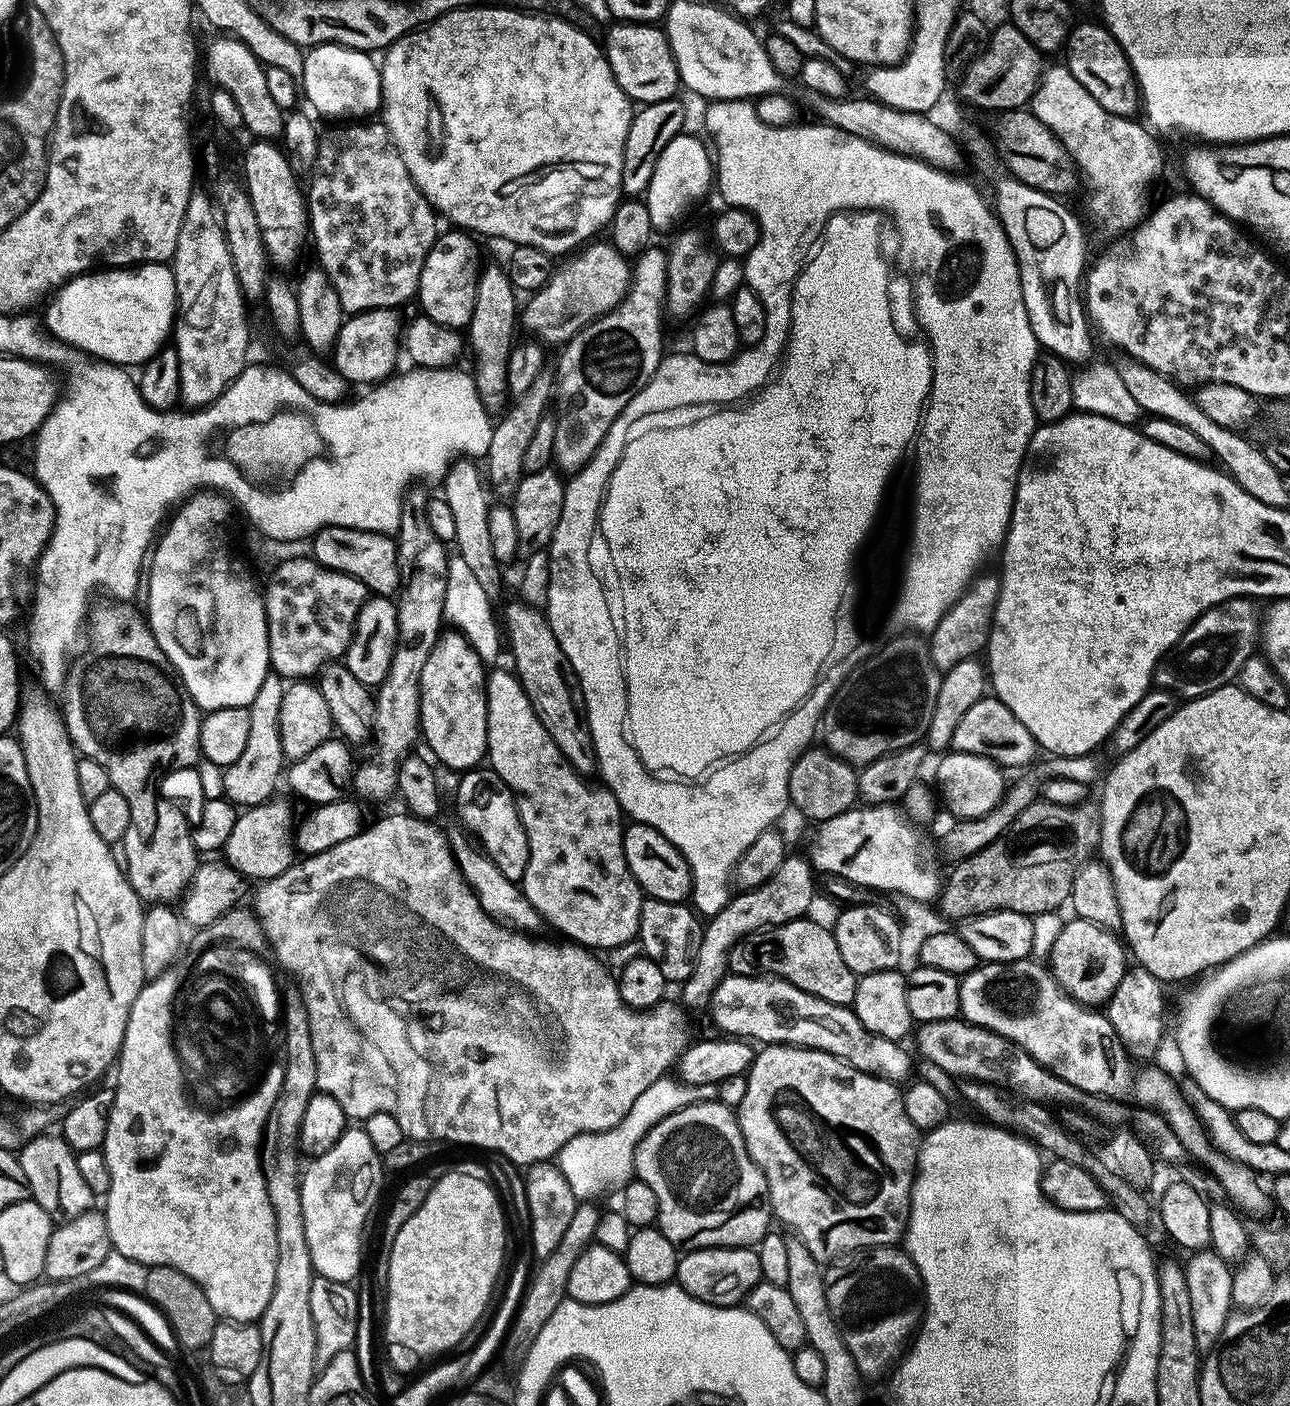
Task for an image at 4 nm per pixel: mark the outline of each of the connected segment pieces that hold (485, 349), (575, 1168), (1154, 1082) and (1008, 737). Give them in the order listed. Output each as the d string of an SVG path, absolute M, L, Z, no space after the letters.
M496 264L483 269L476 291L474 314L466 329L466 340L472 344L472 352L476 355L474 375L478 394L486 406L500 404L509 399L508 391L508 356L514 347L512 335L518 332L518 289L512 285L507 271Z
M665 1074L658 1082L646 1086L646 1091L634 1101L634 1106L630 1106L626 1118L622 1118L618 1126L605 1132L587 1132L570 1138L570 1142L562 1146L558 1167L566 1182L570 1182L570 1190L574 1190L577 1201L588 1202L596 1198L592 1196L606 1190L623 1189L633 1179L636 1148L645 1134L662 1118L702 1100L716 1100L716 1085L685 1083L675 1075Z
M1148 1066L1144 1073L1136 1080L1136 1104L1146 1107L1155 1108L1157 1112L1161 1112L1166 1118L1166 1122L1170 1122L1170 1126L1174 1130L1174 1134L1178 1134L1178 1140L1183 1143L1185 1151L1194 1156L1212 1173L1214 1179L1220 1183L1223 1195L1229 1196L1235 1205L1241 1204L1244 1208L1260 1208L1264 1204L1264 1196L1266 1200L1266 1192L1260 1189L1257 1173L1251 1168L1239 1164L1230 1157L1222 1155L1215 1145L1208 1139L1208 1134L1203 1124L1189 1105L1186 1103L1185 1097L1180 1097L1176 1093L1176 1088L1172 1085L1172 1080L1160 1068L1152 1068L1156 1066Z
M986 694L970 710L966 710L966 715L958 721L958 726L954 729L954 736L950 745L951 751L965 752L966 754L978 754L985 756L1000 765L1001 769L1020 768L1023 764L1028 764L1038 753L1036 739L1010 714L1010 710L995 695Z

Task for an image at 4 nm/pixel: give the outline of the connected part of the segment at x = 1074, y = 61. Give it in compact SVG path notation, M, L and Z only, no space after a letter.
M1077 23L1073 27L1072 33L1068 35L1067 52L1066 66L1070 70L1070 74L1074 74L1074 78L1078 78L1078 82L1082 82L1083 88L1098 101L1098 106L1102 106L1102 110L1115 116L1127 117L1131 117L1135 113L1132 112L1135 108L1137 111L1140 99L1136 80L1132 75L1132 67L1124 51L1118 46L1116 39L1108 33L1108 29L1104 27L1103 23Z

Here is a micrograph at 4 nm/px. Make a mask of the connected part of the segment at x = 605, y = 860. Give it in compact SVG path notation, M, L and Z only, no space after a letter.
M496 668L493 672L491 669L487 673L484 682L486 710L488 711L488 755L486 760L498 774L498 778L502 778L502 782L506 782L506 786L512 791L512 795L516 797L516 809L520 815L522 826L526 830L526 838L530 846L530 858L526 862L526 874L522 881L524 897L528 899L530 906L534 906L537 917L543 923L545 920L550 927L557 928L564 936L569 936L572 939L569 941L575 942L585 949L620 948L623 944L630 943L631 940L633 943L637 939L640 930L640 911L646 897L640 891L634 874L630 874L630 866L626 866L626 854L624 853L626 817L620 811L618 802L611 790L604 787L603 783L600 782L591 784L588 778L577 772L575 766L564 757L562 750L558 750L558 746L554 746L554 738L550 738L550 734L546 734L546 726L542 726L542 722L538 722L538 714L534 714L534 706L530 706L530 698L526 698L526 690L522 690L519 680L516 679L515 671L505 668Z

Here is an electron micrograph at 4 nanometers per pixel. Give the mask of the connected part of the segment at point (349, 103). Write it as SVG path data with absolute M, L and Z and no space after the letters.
M319 44L316 48L309 48L304 54L304 74L302 77L302 96L312 103L311 111L313 113L321 112L324 116L352 116L348 118L368 118L371 112L379 113L382 108L382 97L380 95L380 69L378 67L377 61L369 53L359 52L353 48L347 48L341 44Z

